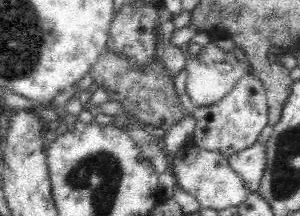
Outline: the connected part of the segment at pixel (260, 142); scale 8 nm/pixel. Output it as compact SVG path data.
M266 130L260 132L256 142L237 152L229 155L228 164L236 174L245 182L245 186L253 192L260 184L260 178L264 174L264 164L266 164L266 151L264 151L264 144L268 140Z

